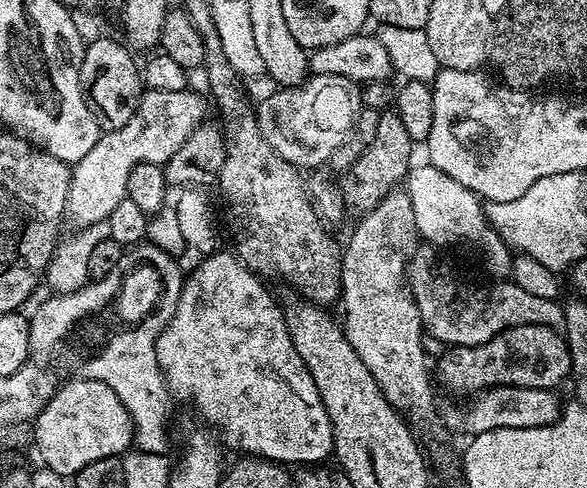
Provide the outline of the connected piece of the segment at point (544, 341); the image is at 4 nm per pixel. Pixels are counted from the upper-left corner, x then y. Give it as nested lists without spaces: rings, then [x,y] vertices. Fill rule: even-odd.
[[[521,325],[520,327],[510,327],[507,331],[502,331],[499,335],[493,336],[489,341],[485,341],[481,345],[473,345],[472,347],[451,347],[439,359],[439,377],[437,379],[444,383],[451,391],[456,391],[462,397],[470,397],[478,392],[486,391],[488,387],[519,387],[519,388],[541,388],[543,390],[555,389],[562,380],[563,382],[571,374],[571,358],[569,357],[569,349],[567,348],[567,340],[560,332],[553,330],[545,325]]]

